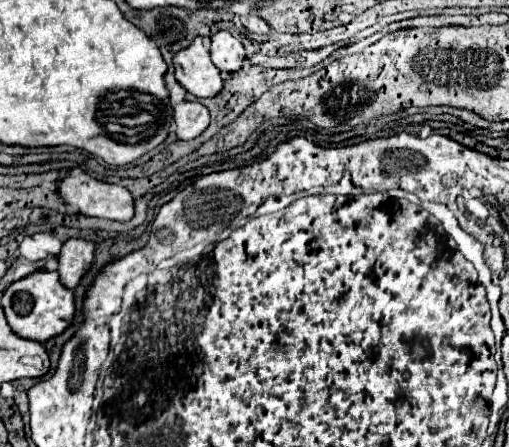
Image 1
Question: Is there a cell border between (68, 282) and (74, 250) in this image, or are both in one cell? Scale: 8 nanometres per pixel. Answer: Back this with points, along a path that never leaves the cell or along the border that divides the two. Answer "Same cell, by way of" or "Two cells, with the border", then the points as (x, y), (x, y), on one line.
Same cell, by way of (66, 266)

